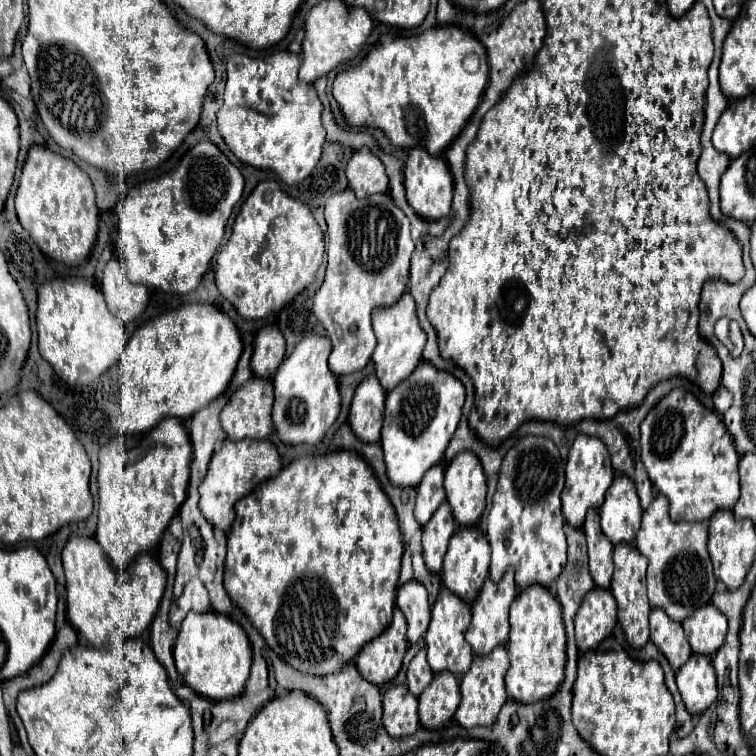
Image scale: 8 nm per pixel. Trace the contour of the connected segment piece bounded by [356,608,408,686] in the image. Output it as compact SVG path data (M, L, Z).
M396 608L394 620L378 638L370 640L356 658L358 672L370 684L388 684L400 670L404 652L408 648L406 638L406 618Z

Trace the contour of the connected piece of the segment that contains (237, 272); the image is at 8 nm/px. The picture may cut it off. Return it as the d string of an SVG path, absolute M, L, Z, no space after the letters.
M260 182L242 204L240 214L236 216L232 226L232 236L216 260L218 292L236 308L236 312L244 320L260 320L272 312L280 312L288 302L292 302L302 290L306 290L314 282L324 252L324 236L310 208L304 202L284 194L278 182Z

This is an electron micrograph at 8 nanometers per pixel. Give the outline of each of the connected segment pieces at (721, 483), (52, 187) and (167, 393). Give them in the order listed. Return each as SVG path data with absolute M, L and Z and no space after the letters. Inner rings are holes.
M674 388L644 418L642 426L642 462L652 486L670 502L670 518L676 522L704 522L716 510L730 510L738 502L738 462L730 432L722 420L704 408L684 388Z
M32 146L22 168L20 186L16 192L16 212L24 230L48 258L54 258L66 266L82 266L88 260L92 246L98 238L98 208L94 202L94 188L88 174L82 172L72 160L54 154L46 146Z
M184 304L140 326L122 356L122 400L116 430L146 434L162 418L190 418L216 400L234 376L242 354L242 340L234 322L216 306Z

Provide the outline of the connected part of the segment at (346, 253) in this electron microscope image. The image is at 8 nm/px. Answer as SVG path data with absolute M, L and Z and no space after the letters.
M346 188L326 202L324 214L328 224L328 266L312 310L332 340L330 370L342 376L358 372L368 364L376 348L372 310L388 308L404 294L414 242L410 238L410 220L388 194L358 198Z

